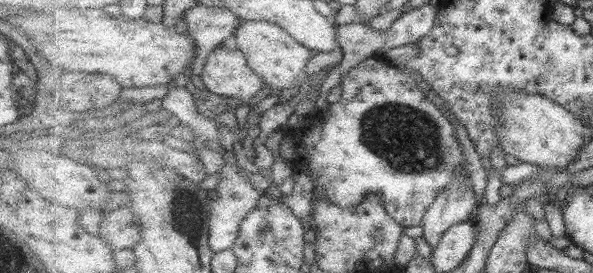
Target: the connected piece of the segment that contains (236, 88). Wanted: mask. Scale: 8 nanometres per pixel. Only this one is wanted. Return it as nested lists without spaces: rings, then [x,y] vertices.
[[[232,43],[219,46],[207,57],[200,84],[230,101],[251,101],[265,87],[264,80],[248,65],[245,54]]]

